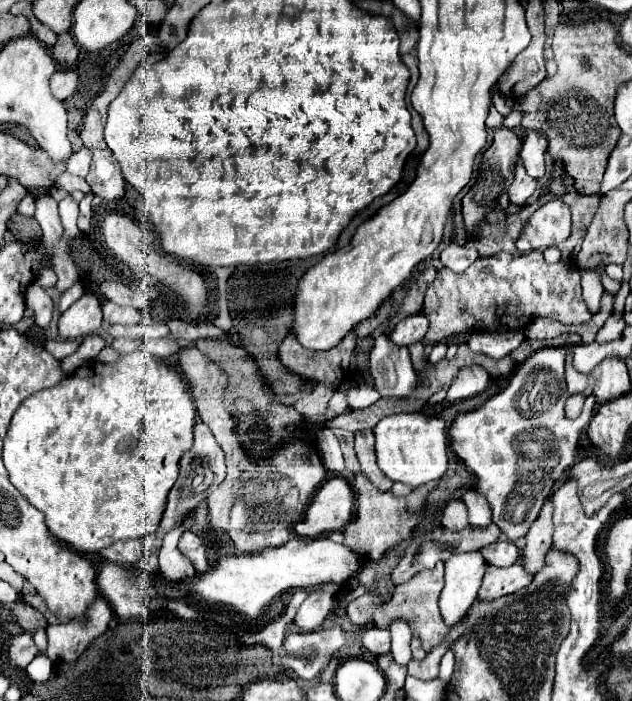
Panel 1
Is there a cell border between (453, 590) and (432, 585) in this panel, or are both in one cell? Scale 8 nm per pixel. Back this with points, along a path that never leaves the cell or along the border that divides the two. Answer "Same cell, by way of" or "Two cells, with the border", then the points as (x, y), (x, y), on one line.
Two cells, with the border (445, 562), (445, 585), (442, 589), (438, 605), (440, 615), (443, 619), (443, 624), (446, 624), (447, 628), (449, 628)

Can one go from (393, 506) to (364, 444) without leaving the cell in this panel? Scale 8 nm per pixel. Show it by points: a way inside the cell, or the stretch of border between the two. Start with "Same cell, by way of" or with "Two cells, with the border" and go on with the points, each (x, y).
Two cells, with the border (361, 472), (364, 472), (366, 474), (366, 477), (379, 490), (390, 491)

